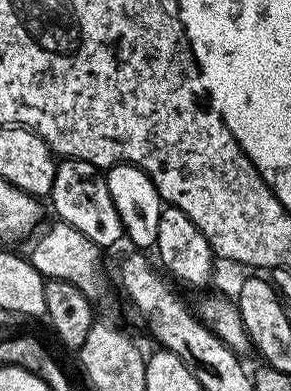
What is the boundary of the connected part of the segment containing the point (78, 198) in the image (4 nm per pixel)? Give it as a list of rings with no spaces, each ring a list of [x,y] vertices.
[[[63,158],[56,163],[49,203],[55,207],[59,215],[56,217],[62,223],[81,230],[81,234],[88,236],[100,249],[107,250],[124,239],[121,214],[117,214],[117,206],[113,206],[106,175],[89,162]]]

